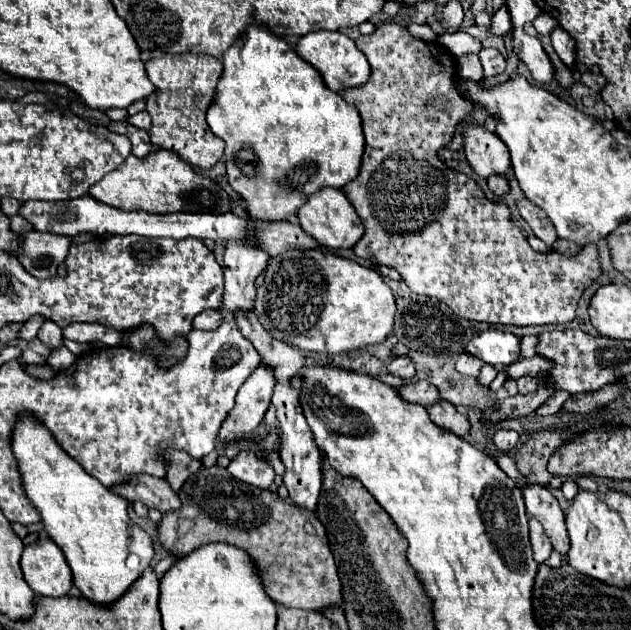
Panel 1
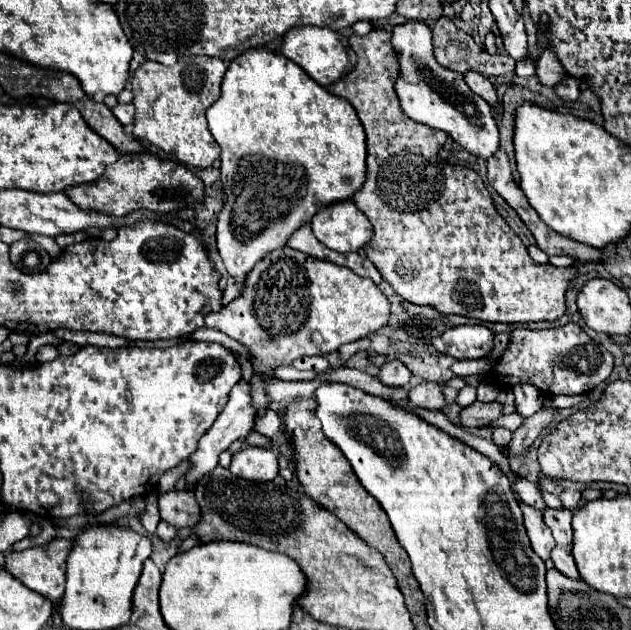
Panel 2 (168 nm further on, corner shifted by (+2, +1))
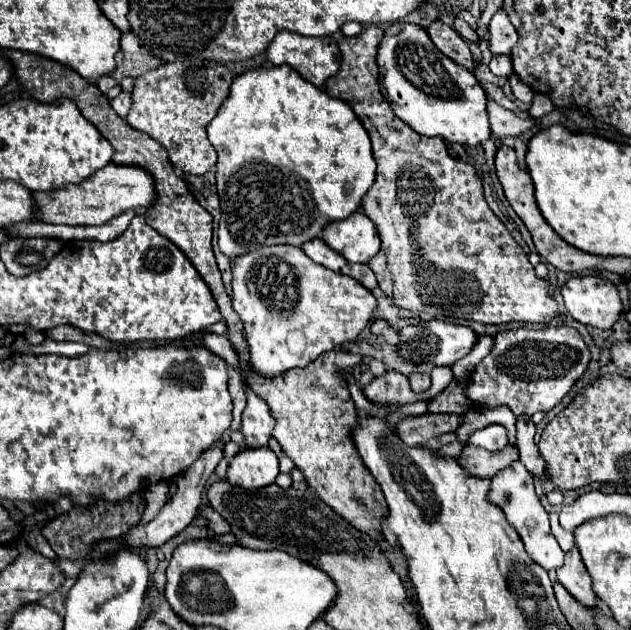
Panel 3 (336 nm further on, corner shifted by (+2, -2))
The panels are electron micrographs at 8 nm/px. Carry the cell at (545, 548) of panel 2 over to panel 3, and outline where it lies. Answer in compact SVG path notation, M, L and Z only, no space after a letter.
M520 460L512 462L510 466L506 466L500 472L496 472L496 476L492 478L490 492L488 492L488 500L492 504L496 504L504 512L506 520L510 522L510 526L514 526L516 532L520 534L528 556L536 564L540 564L546 572L556 570L556 568L560 568L564 564L564 552L562 552L562 548L558 546L556 538L550 532L548 512L542 508L542 504L540 504L540 500L538 500L538 496L534 492L534 478L526 470L526 466L520 464Z

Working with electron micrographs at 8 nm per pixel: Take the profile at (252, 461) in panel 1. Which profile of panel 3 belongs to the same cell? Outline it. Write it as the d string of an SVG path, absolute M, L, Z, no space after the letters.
M244 448L228 466L228 482L246 490L258 490L270 486L278 472L278 456L270 448Z

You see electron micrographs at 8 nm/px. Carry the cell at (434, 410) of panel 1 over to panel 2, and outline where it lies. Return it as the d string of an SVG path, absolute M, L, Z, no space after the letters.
M422 381L418 387L410 389L410 403L428 411L442 411L446 407L442 387L430 381Z

